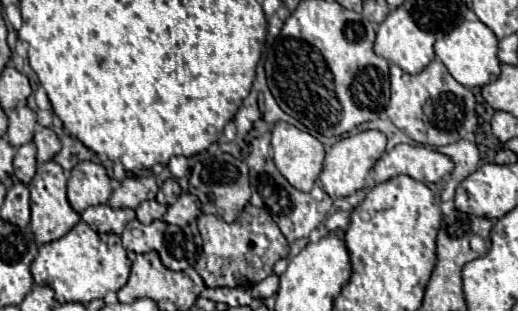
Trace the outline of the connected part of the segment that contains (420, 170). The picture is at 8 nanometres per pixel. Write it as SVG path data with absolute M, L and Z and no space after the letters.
M398 144L374 164L372 178L378 184L392 176L406 174L418 182L432 184L450 176L452 168L454 164L450 158L432 148L426 148L422 144Z

